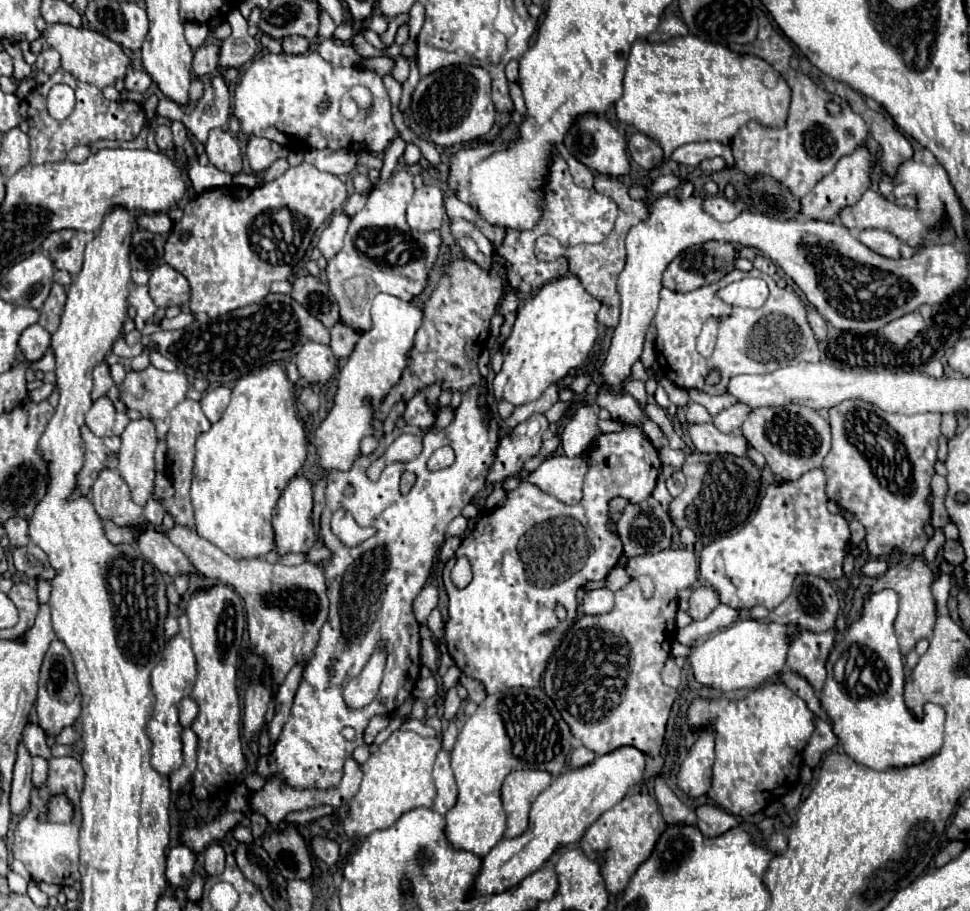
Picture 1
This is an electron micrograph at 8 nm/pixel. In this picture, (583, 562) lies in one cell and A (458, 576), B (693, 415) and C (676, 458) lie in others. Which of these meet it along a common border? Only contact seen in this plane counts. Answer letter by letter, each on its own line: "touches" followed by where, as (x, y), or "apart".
A: touches (471, 572)
B: apart
C: touches (659, 458)

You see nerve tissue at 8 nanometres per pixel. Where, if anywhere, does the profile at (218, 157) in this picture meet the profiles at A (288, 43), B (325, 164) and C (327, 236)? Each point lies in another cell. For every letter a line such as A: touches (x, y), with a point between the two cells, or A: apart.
A: apart
B: apart
C: apart

